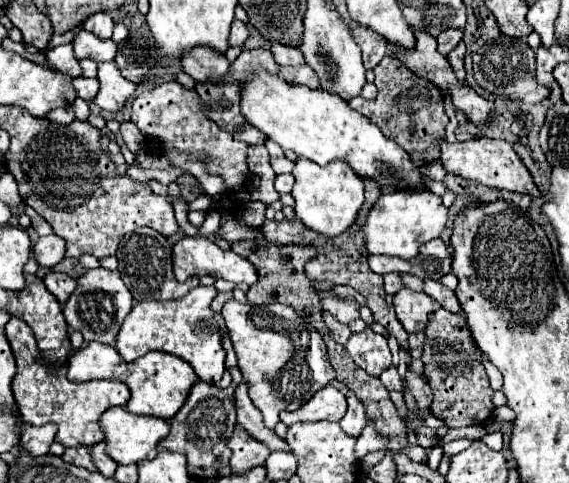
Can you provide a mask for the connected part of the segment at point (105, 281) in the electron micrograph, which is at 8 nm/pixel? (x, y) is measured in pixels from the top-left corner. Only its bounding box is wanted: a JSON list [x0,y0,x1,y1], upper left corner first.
[63,267,133,345]

